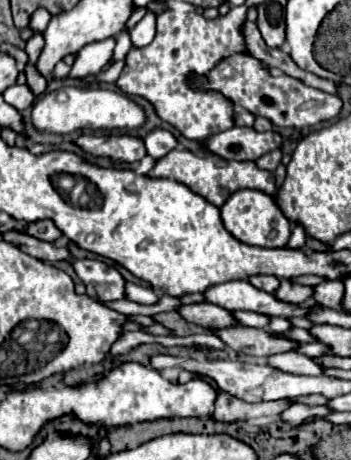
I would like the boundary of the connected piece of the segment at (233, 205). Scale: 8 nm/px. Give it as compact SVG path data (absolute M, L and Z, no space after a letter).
M240 189L222 205L224 227L242 243L254 247L284 247L290 239L290 221L280 211L272 195L256 189Z

